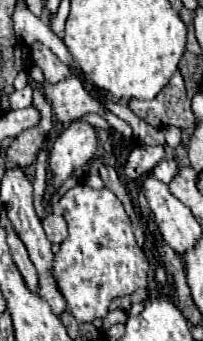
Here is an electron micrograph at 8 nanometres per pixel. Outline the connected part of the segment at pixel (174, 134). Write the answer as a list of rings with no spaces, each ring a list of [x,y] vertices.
[[[166,127],[164,129],[164,133],[166,133],[166,145],[170,147],[170,149],[176,149],[178,145],[180,145],[180,135],[182,135],[182,131],[178,129],[178,127]]]

